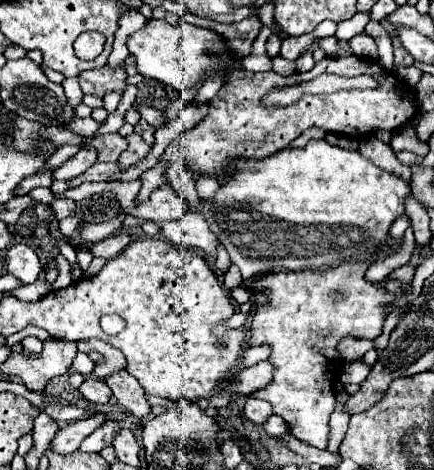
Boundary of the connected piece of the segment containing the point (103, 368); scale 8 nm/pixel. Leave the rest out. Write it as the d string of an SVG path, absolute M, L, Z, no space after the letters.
M92 339L92 341L90 341L90 347L96 349L96 351L100 351L100 353L104 355L104 363L96 363L96 369L94 369L94 375L96 375L96 377L104 379L106 375L110 375L110 373L120 371L120 369L126 367L124 355L122 355L118 349L110 347L108 343L102 343L102 341L98 341L98 339Z

